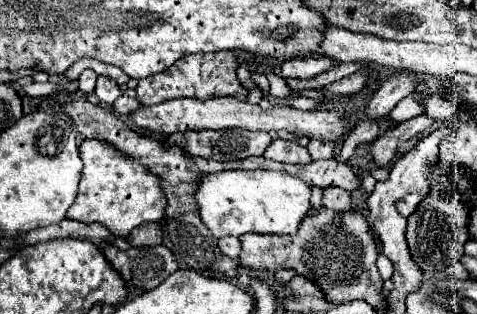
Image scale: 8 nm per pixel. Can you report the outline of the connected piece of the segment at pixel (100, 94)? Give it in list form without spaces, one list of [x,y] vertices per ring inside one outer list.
[[[99,76],[97,78],[97,88],[95,88],[95,96],[105,102],[105,104],[113,104],[119,96],[121,96],[121,88],[117,86],[115,80],[111,78],[105,78],[105,76]]]

